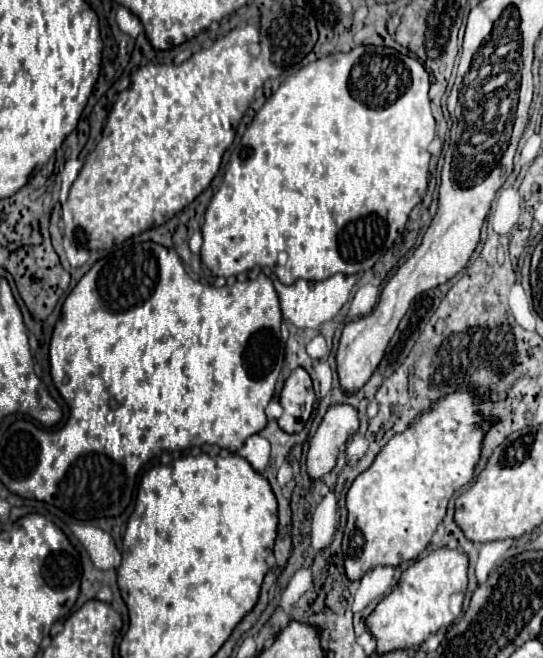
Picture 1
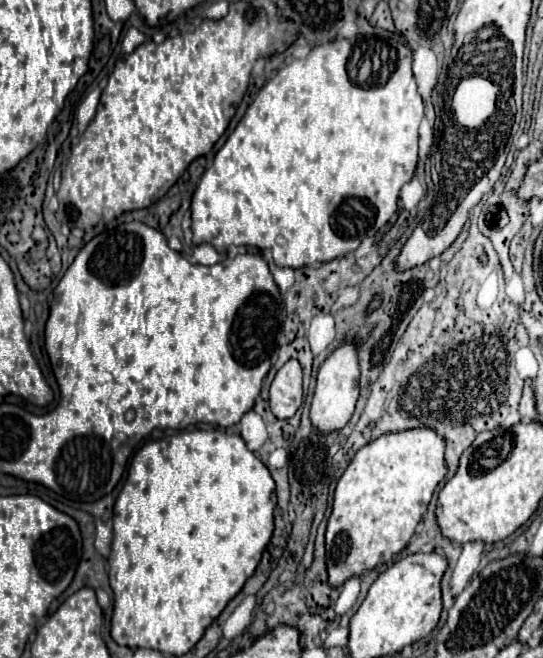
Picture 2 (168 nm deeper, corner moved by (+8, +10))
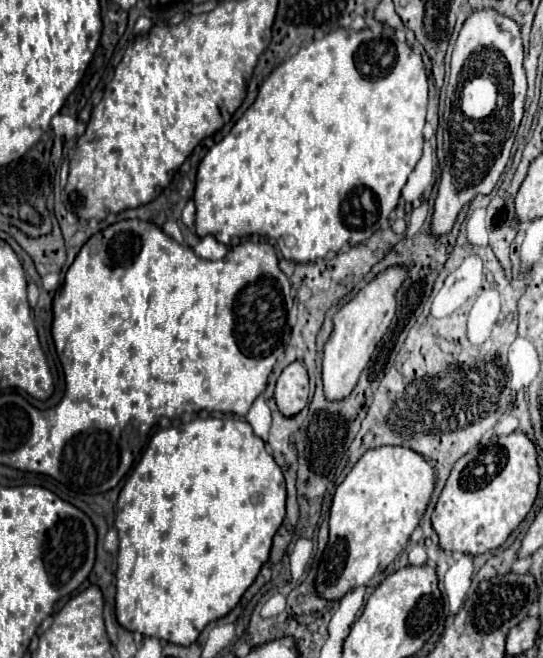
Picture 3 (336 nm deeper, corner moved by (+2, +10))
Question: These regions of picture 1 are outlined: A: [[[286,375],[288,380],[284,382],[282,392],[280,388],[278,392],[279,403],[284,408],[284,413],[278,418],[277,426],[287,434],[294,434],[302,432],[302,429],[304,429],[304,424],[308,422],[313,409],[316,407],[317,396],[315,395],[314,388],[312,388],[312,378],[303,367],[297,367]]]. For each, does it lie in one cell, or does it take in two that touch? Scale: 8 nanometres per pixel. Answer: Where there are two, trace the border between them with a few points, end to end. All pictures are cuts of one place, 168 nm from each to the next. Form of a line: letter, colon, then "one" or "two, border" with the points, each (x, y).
A: one

